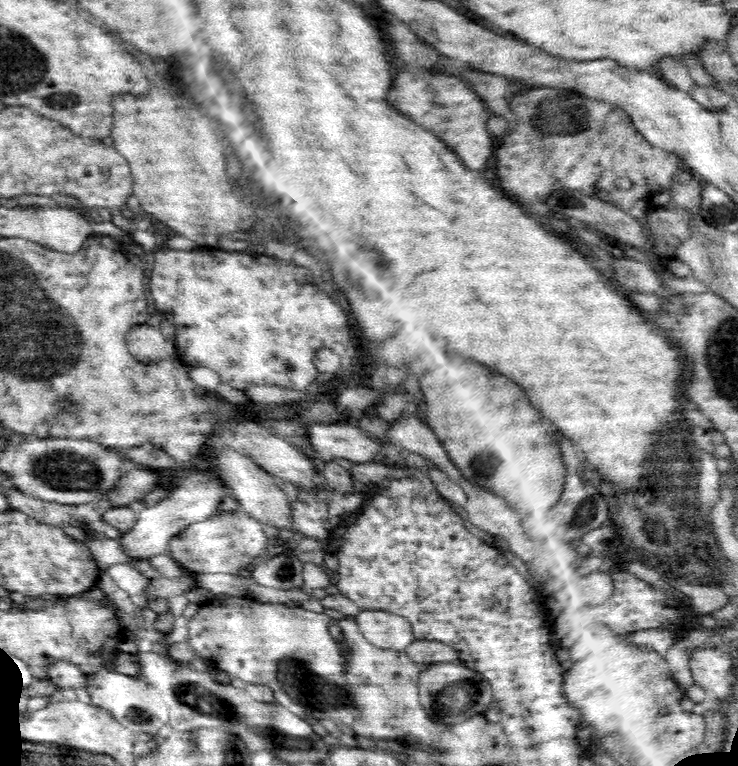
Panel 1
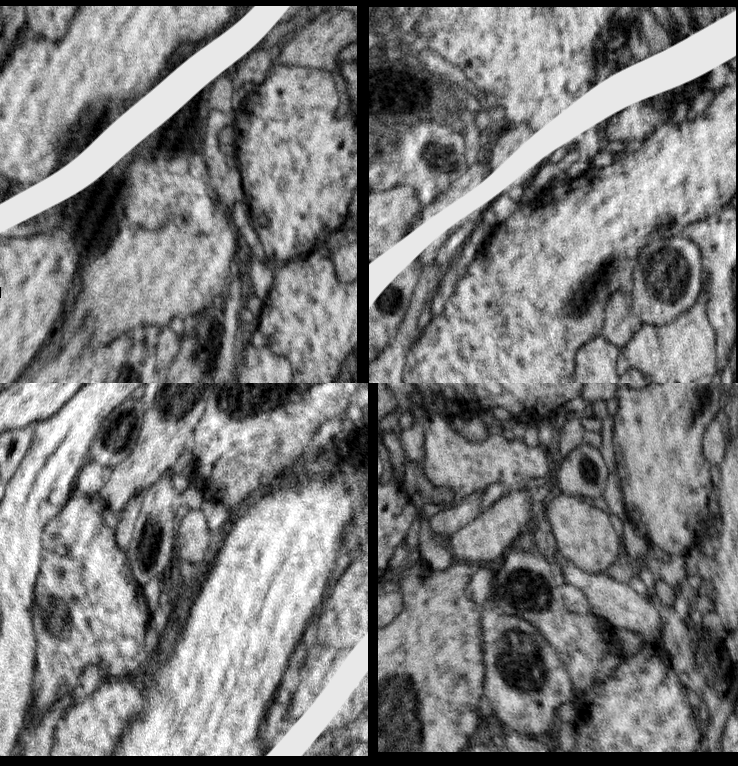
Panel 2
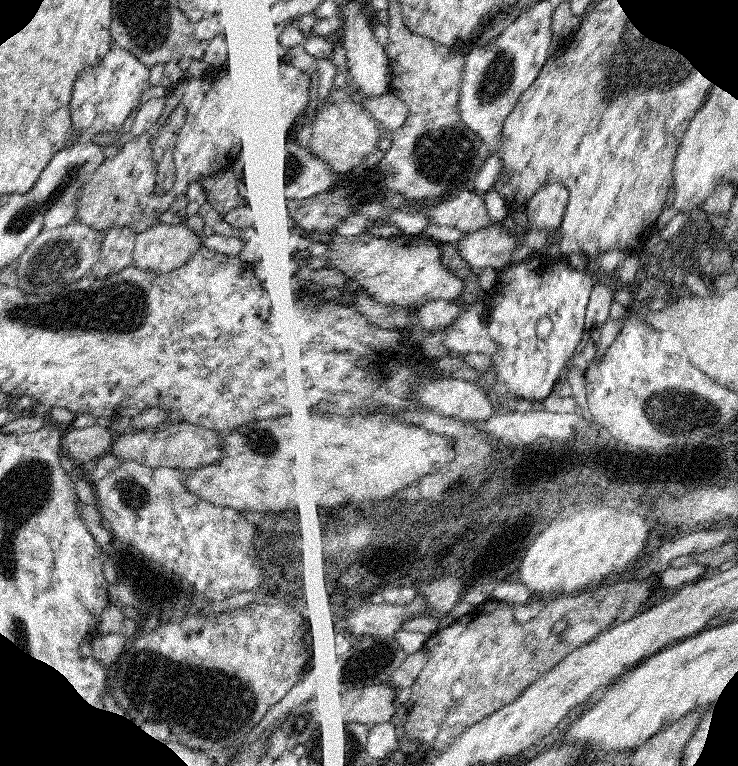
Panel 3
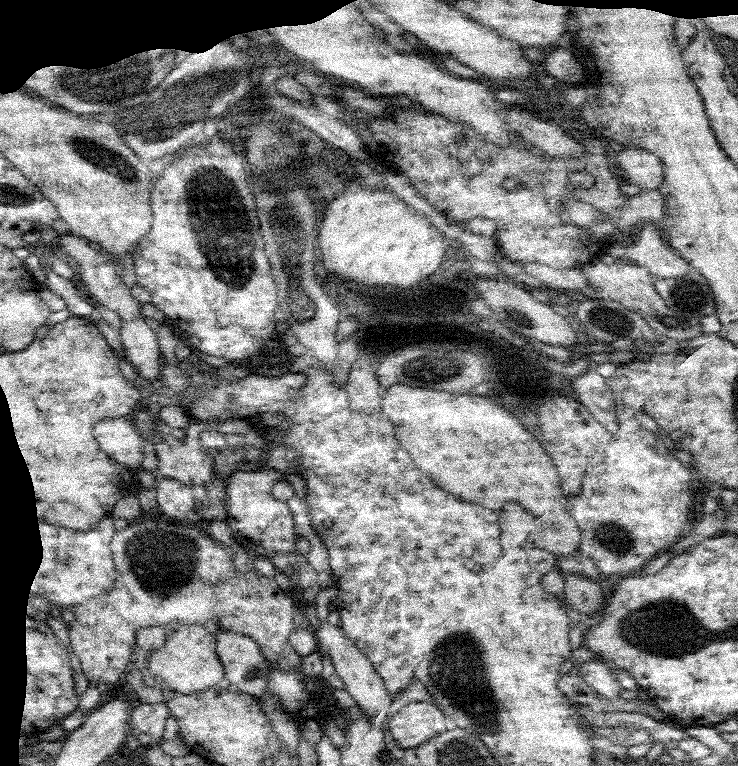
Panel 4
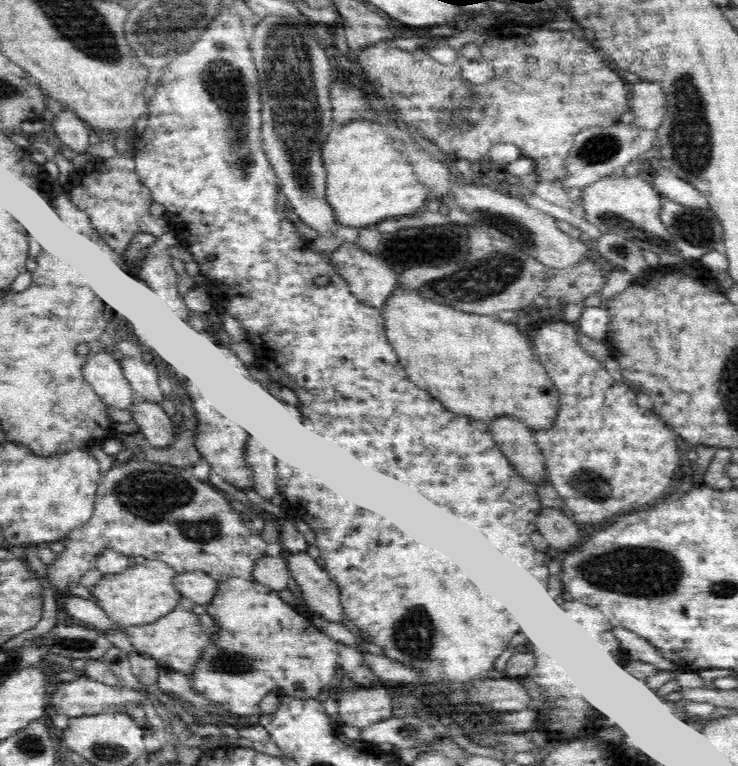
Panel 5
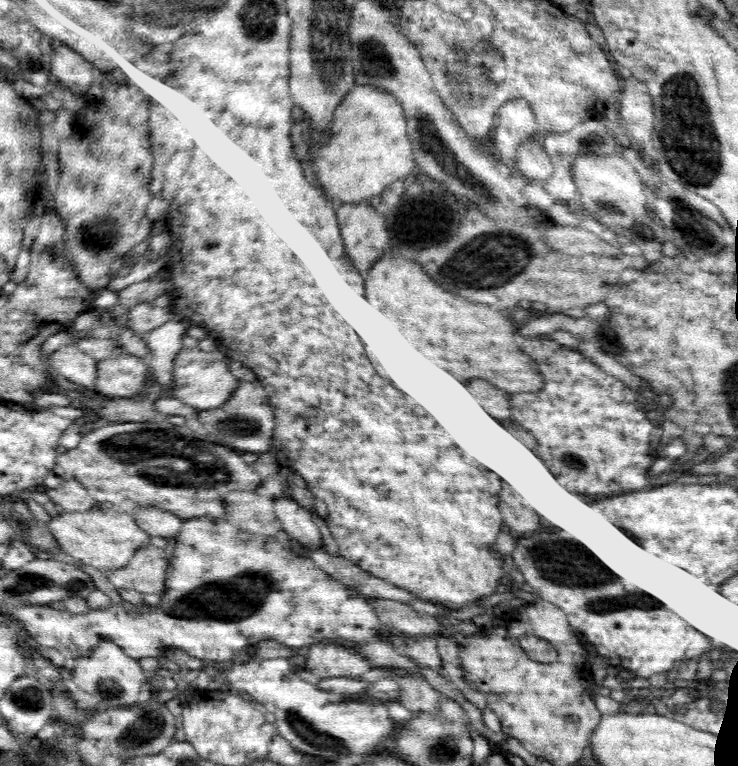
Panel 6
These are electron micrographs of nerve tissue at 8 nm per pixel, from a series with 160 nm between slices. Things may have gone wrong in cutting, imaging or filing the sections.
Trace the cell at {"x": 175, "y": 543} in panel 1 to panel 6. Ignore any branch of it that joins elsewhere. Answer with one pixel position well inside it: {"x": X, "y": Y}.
{"x": 102, "y": 540}

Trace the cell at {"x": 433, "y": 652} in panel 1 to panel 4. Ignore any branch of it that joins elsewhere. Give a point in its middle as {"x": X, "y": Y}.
{"x": 414, "y": 725}

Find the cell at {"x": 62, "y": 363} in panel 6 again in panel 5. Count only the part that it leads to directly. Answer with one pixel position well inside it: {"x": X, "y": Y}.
{"x": 104, "y": 372}

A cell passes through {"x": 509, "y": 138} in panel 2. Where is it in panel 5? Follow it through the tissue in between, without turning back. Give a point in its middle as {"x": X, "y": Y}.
{"x": 561, "y": 531}

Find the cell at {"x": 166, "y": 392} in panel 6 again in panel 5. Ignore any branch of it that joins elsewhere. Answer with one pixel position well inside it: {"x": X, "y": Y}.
{"x": 221, "y": 438}

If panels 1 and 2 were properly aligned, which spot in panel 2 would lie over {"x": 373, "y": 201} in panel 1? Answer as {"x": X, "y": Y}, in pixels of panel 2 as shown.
{"x": 156, "y": 12}

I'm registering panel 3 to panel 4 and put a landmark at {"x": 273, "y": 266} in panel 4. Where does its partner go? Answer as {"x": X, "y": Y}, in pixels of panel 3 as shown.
{"x": 636, "y": 435}

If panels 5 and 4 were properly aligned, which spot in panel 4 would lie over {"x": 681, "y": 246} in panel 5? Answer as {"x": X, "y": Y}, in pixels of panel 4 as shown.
{"x": 664, "y": 313}

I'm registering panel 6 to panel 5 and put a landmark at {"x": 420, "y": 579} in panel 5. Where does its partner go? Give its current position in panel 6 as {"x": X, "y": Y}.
{"x": 418, "y": 533}

